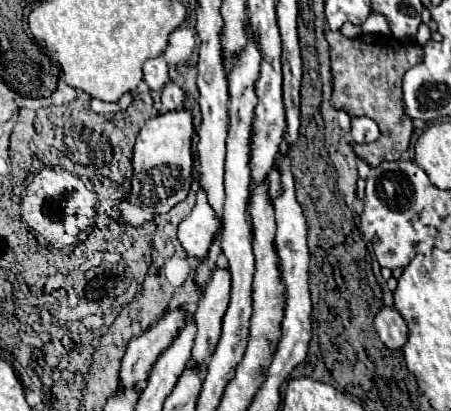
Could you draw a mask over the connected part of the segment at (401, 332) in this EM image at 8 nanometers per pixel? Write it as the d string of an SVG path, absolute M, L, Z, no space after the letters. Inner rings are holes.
M382 308L374 318L374 328L380 340L390 350L402 350L408 340L408 326L396 308Z

